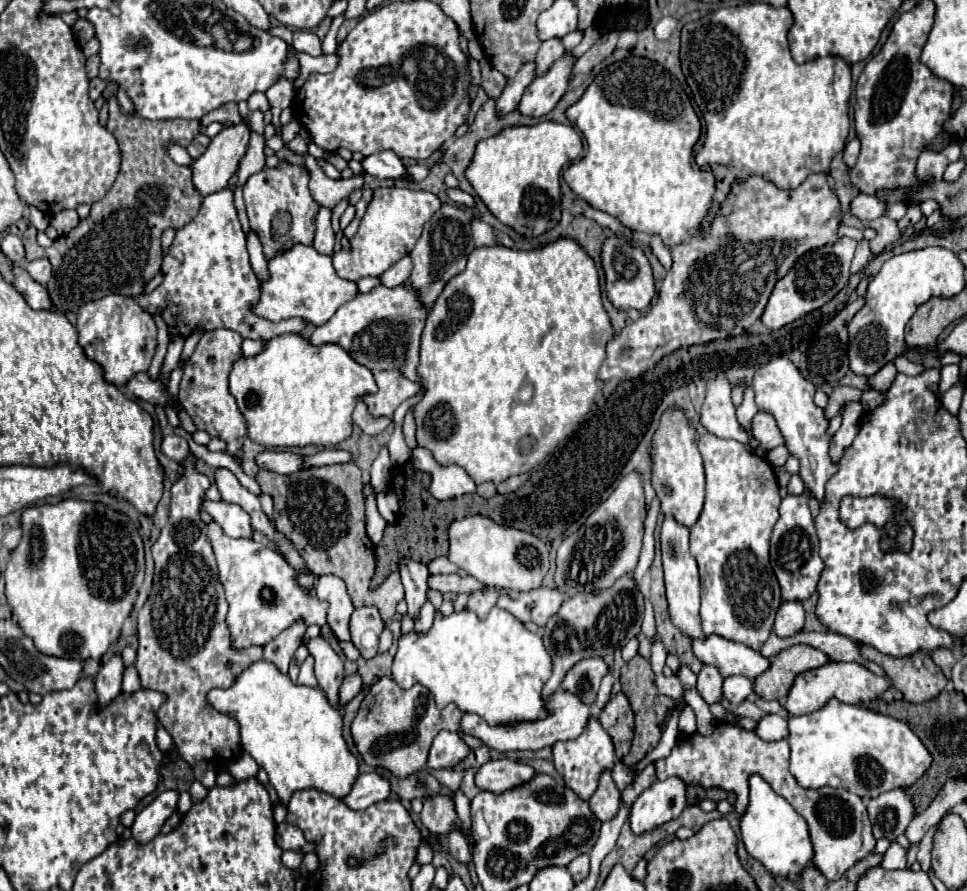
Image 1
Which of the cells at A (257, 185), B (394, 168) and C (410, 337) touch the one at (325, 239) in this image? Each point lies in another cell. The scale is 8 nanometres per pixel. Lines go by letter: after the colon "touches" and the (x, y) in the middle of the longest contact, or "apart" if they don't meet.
A: touches (314, 225)
B: apart
C: apart

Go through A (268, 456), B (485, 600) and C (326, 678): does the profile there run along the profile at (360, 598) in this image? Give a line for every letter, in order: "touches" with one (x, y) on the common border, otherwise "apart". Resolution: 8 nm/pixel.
A: touches (279, 473)
B: apart
C: apart

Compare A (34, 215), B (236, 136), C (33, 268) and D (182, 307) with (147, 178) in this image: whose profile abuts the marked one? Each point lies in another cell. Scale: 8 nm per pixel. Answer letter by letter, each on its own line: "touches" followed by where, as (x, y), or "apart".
A: touches (34, 227)
B: touches (192, 183)
C: touches (49, 263)
D: touches (195, 215)

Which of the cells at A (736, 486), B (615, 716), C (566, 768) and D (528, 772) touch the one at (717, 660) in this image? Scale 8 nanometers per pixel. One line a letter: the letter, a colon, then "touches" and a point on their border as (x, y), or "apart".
A: touches (734, 641)
B: apart
C: apart
D: apart

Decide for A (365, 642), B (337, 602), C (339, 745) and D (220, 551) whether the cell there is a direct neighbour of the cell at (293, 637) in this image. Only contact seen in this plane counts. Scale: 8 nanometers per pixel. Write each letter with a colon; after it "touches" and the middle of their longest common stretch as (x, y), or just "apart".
A: apart
B: apart
C: touches (274, 665)
D: touches (286, 629)

